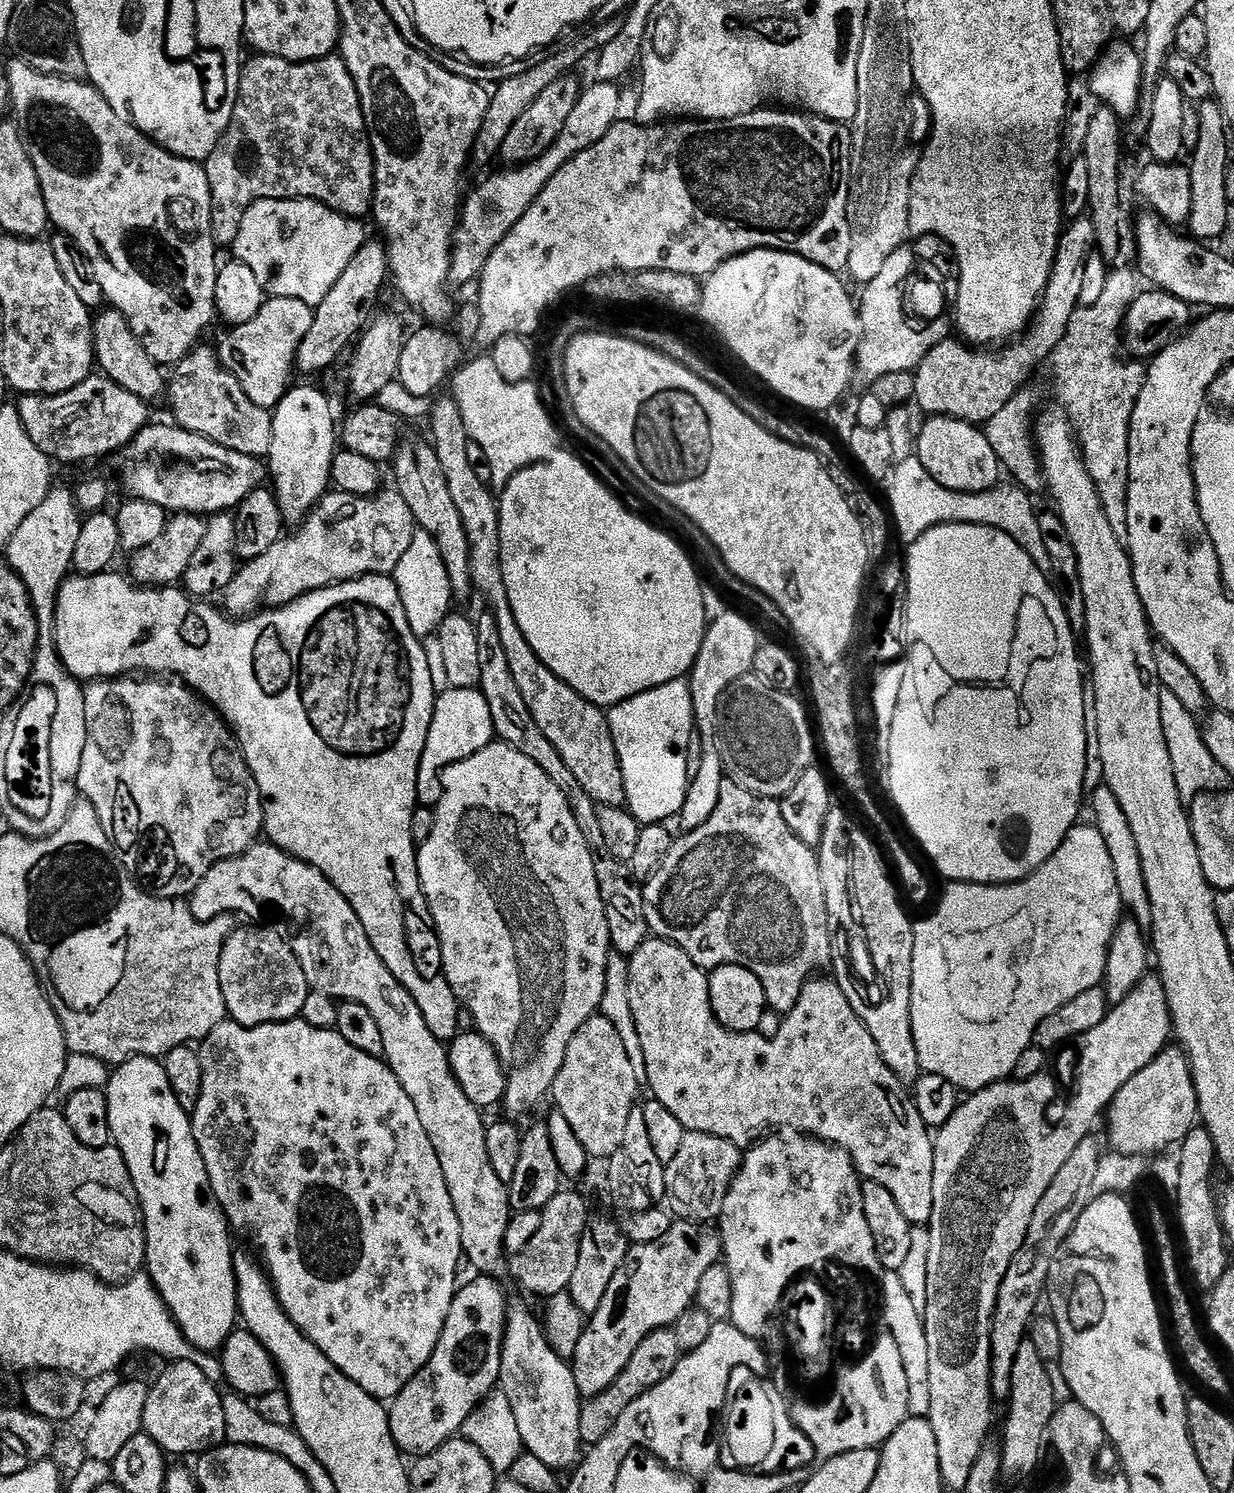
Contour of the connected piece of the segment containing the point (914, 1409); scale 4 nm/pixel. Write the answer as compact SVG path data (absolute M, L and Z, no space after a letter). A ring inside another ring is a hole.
M885 1272L880 1287L882 1305L884 1304L884 1324L887 1335L894 1338L902 1357L902 1366L906 1370L906 1398L908 1399L908 1415L927 1417L930 1410L930 1349L926 1347L926 1330L924 1317L914 1306L910 1294L906 1294L906 1286L902 1286L899 1272Z

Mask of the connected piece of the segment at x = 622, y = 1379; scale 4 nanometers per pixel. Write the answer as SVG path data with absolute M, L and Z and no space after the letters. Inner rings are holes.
M659 1328L642 1338L638 1350L634 1350L630 1357L630 1362L626 1362L626 1370L622 1370L622 1374L618 1374L618 1378L614 1378L614 1382L610 1382L610 1386L602 1390L602 1394L589 1396L583 1401L580 1410L581 1441L588 1446L602 1442L602 1438L606 1438L610 1430L614 1430L614 1422L618 1422L618 1418L626 1414L626 1406L630 1406L630 1402L634 1402L642 1394L654 1390L654 1386L658 1386L662 1378L666 1378L676 1369L681 1355L671 1328Z

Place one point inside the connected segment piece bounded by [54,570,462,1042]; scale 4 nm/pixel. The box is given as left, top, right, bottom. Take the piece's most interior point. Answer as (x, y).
(330, 700)

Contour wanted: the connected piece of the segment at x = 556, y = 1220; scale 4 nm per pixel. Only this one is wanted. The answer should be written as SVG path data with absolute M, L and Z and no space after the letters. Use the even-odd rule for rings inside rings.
M562 1190L554 1196L540 1212L542 1226L534 1233L534 1238L510 1260L510 1276L517 1280L532 1296L551 1298L559 1292L567 1291L578 1264L578 1251L582 1234L590 1219L585 1200L574 1192Z

